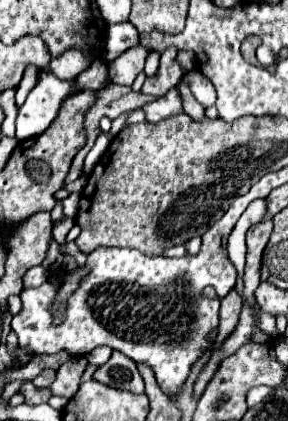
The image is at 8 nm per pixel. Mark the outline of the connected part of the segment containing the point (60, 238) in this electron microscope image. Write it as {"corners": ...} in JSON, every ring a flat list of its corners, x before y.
{"corners":[[66,218,66,220,62,220,62,222,58,222,58,224,54,226,52,236,54,236,54,240,56,240,60,246,66,244,66,234,72,230,72,226,74,226,74,220,72,220,72,218]]}

